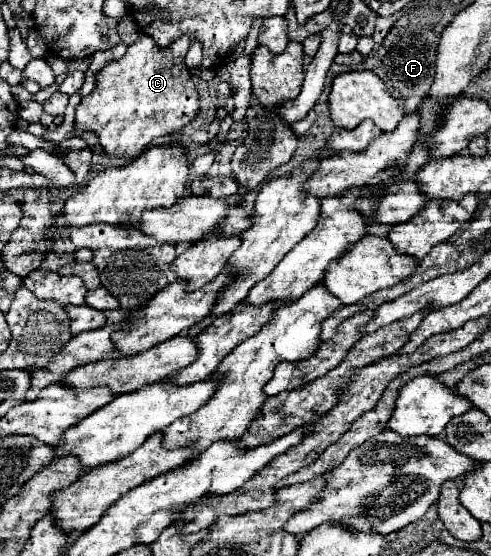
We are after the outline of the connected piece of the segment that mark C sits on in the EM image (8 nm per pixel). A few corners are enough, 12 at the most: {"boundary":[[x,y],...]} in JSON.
{"boundary":[[139,36],[99,72],[71,136],[135,158],[201,110],[189,38]]}

